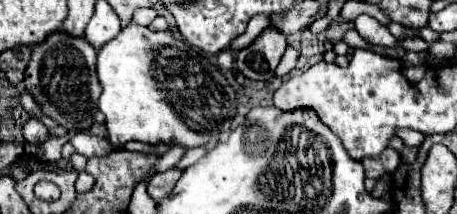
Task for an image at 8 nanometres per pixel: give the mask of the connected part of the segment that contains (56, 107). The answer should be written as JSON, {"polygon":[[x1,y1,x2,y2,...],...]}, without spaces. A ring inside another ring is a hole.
{"polygon":[[63,30,51,32,43,42,33,46,29,66,25,70,25,88,35,98,35,102,41,106,41,110,57,120,67,130,85,130,93,124,93,116,97,112,95,100,99,98,99,80,95,78,95,48,89,46,89,42,83,36,71,36]]}

